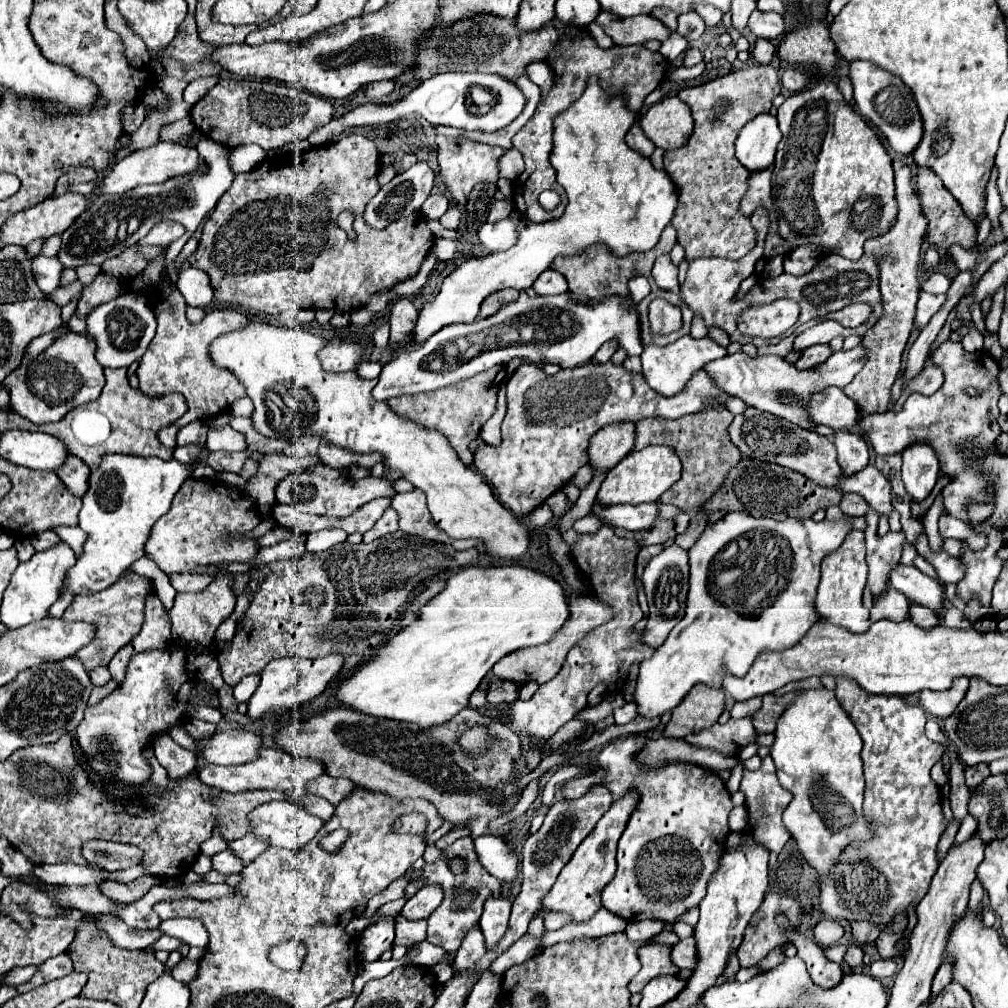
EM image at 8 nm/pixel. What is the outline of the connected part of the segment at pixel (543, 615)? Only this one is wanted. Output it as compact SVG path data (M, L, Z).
M466 566L466 568L460 568L456 574L452 574L448 580L446 580L446 586L440 594L436 594L426 606L420 608L418 612L418 618L408 624L406 628L402 628L398 634L394 634L392 638L388 638L388 642L380 644L376 648L376 652L372 654L370 660L362 662L360 668L356 668L350 676L346 678L340 678L338 680L338 692L336 692L336 698L346 706L346 708L352 708L356 712L362 712L362 714L368 714L368 716L374 716L374 718L388 718L388 720L398 720L398 722L412 722L412 724L418 724L418 726L424 726L424 728L430 728L430 726L438 726L440 722L448 722L450 718L454 718L454 714L458 714L460 710L468 708L468 700L470 700L470 694L478 688L478 684L482 682L482 678L488 674L488 670L500 660L504 658L506 654L518 650L518 648L528 648L528 646L538 646L542 642L548 642L554 638L554 634L558 632L558 628L564 626L564 622L568 620L570 612L568 612L568 602L566 602L566 594L562 590L562 586L558 582L554 582L552 578L536 572L536 570L530 570L530 568L524 568L524 566L490 566L490 568L482 568L482 566Z

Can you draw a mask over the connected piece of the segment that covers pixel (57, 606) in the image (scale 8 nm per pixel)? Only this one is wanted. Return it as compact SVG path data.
M64 592L57 602L51 606L48 616L52 618L61 618L64 611L70 606L73 600L74 594L72 594L72 592Z

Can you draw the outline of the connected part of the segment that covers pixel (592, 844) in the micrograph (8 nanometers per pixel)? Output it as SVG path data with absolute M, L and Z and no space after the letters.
M628 792L622 800L618 800L610 806L610 810L598 820L596 828L576 848L570 862L562 868L562 872L556 878L556 884L542 898L542 908L544 910L548 908L550 912L566 912L566 914L572 916L572 922L586 922L602 908L600 892L614 878L614 872L616 872L616 844L622 836L622 830L626 828L626 820L630 818L634 806L636 806L636 794L634 792Z

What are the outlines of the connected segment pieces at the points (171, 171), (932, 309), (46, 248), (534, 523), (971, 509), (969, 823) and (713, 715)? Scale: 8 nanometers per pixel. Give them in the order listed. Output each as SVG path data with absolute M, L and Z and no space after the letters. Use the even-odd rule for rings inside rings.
M158 142L150 148L136 150L134 154L126 156L124 160L116 162L108 176L102 180L102 186L98 186L100 194L124 194L136 186L142 184L160 184L166 182L168 178L186 174L198 166L198 150L196 148L184 148L174 142Z
M920 292L920 300L918 300L918 310L916 310L916 326L918 328L924 328L930 318L940 310L942 302L946 300L946 296L934 296L934 294L928 294L928 292Z
M54 235L48 238L41 250L41 254L46 257L56 257L61 248L60 235Z
M544 502L544 506L538 506L534 510L534 514L528 516L528 528L540 528L544 526L548 520L552 520L552 508Z
M970 502L968 506L968 519L972 524L982 524L994 512L994 502Z
M968 814L961 822L954 844L961 844L962 842L968 840L968 838L975 834L976 831L977 821L973 816Z
M694 686L690 694L672 710L672 720L668 722L664 736L684 738L686 734L700 732L716 724L724 710L724 690L710 686Z

